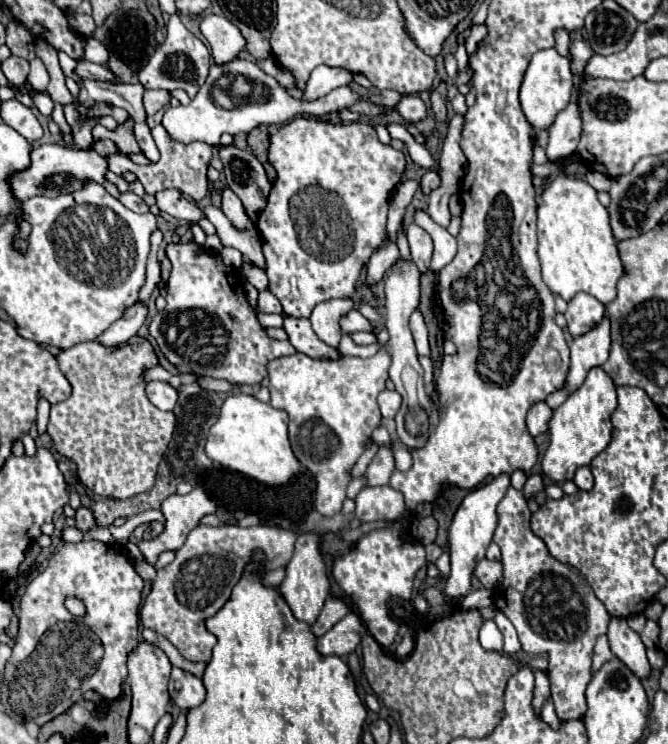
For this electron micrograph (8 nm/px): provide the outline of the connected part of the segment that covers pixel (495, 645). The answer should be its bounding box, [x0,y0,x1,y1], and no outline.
[479,620,503,652]

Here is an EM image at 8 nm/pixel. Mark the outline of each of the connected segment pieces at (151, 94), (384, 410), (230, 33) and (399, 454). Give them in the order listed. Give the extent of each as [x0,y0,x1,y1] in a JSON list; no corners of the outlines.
[[143,90,169,116],[379,390,401,418],[199,14,245,64],[394,448,411,470]]

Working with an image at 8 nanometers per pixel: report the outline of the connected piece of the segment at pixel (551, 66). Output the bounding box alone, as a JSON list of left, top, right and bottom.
[519,48,575,130]

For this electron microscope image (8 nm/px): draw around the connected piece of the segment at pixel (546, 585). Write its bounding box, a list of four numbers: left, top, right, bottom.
[493,488,611,720]

